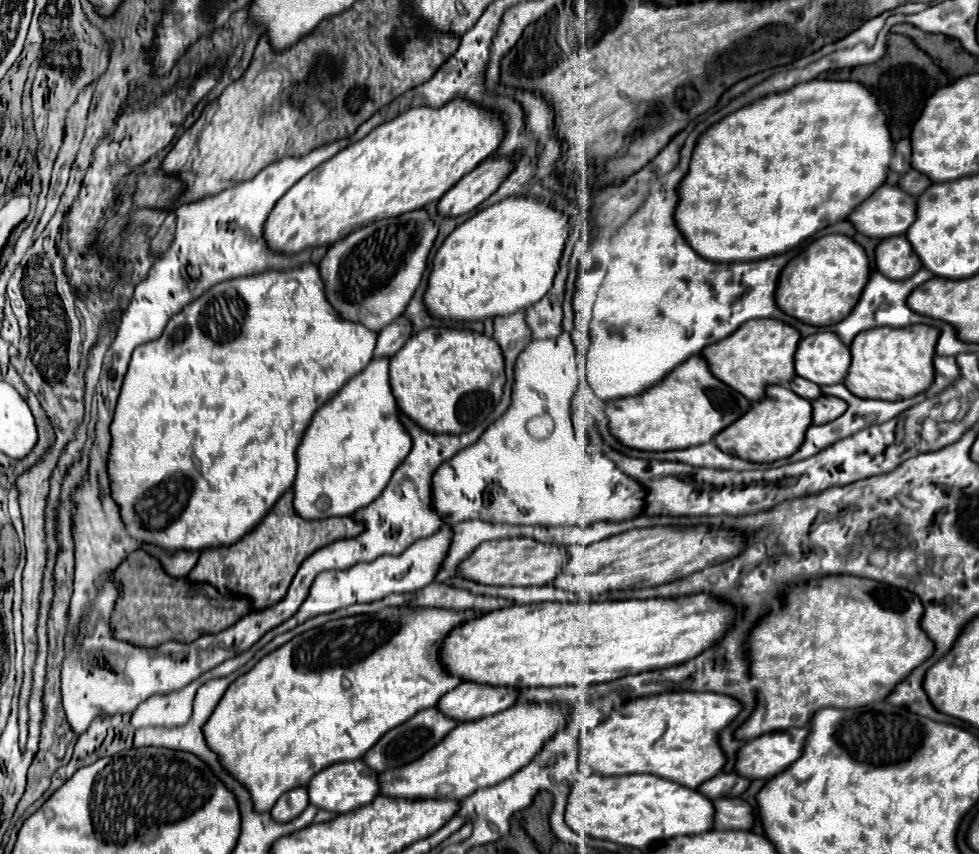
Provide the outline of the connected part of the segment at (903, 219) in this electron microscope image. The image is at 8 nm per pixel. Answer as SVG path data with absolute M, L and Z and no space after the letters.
M882 185L876 189L876 193L848 217L856 231L876 239L904 235L914 219L916 197L892 185Z

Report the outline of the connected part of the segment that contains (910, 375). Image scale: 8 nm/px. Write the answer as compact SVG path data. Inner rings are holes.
M910 325L904 329L876 327L862 331L852 341L852 365L846 377L846 387L866 399L900 401L924 393L934 379L932 359L936 355L940 329L930 325Z

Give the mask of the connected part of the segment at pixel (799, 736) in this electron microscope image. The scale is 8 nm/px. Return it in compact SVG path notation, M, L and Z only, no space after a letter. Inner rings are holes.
M788 729L788 731L778 731L776 735L762 735L760 739L746 743L738 751L736 771L740 775L744 775L746 779L772 779L772 777L780 775L802 755L808 733L810 733L810 729Z

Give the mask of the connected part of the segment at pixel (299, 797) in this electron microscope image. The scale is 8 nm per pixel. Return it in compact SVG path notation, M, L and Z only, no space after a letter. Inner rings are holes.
M296 787L296 791L288 791L288 795L282 795L278 799L270 813L276 821L288 823L294 817L298 817L306 807L308 807L308 789L306 787Z

